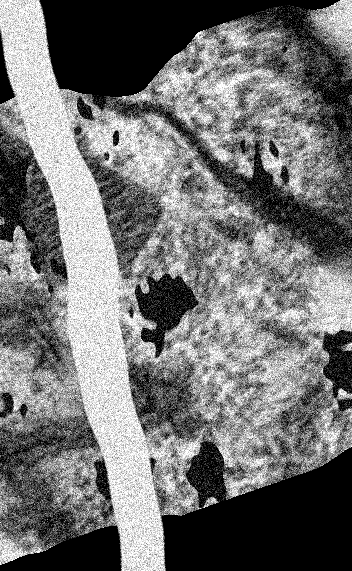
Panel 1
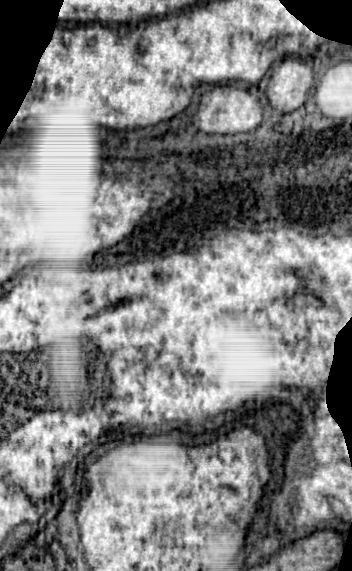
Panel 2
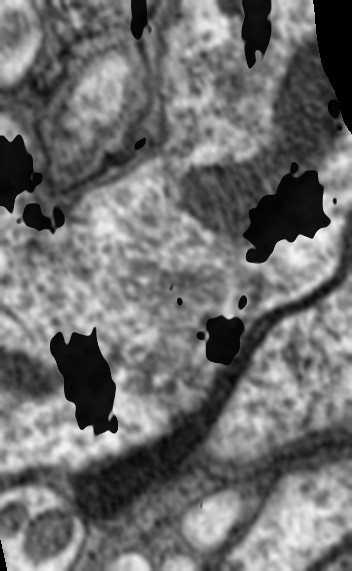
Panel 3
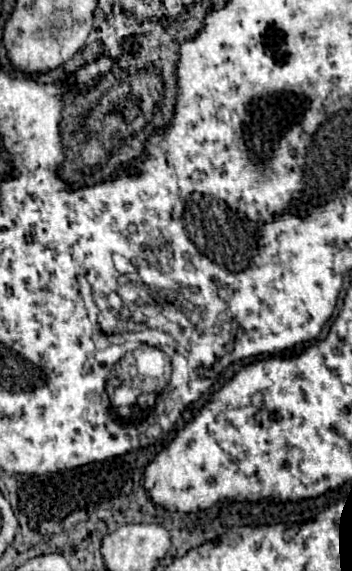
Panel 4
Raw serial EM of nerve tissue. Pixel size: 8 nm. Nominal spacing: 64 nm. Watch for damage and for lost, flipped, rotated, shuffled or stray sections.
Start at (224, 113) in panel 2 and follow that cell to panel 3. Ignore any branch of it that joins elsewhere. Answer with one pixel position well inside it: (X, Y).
(206, 526)

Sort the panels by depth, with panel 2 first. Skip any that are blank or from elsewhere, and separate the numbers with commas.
2, 1, 3, 4

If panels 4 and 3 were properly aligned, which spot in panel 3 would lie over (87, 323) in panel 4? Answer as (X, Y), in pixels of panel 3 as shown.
(108, 316)

